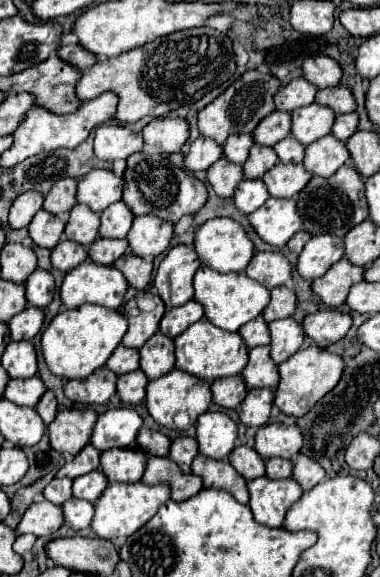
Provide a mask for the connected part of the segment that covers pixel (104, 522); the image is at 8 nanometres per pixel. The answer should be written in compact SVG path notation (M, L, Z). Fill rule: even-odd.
M133 482L133 484L109 484L95 506L95 516L91 522L91 528L99 538L119 538L119 536L131 536L135 530L139 530L145 522L149 522L161 504L165 504L171 498L169 484L145 484L145 482Z

